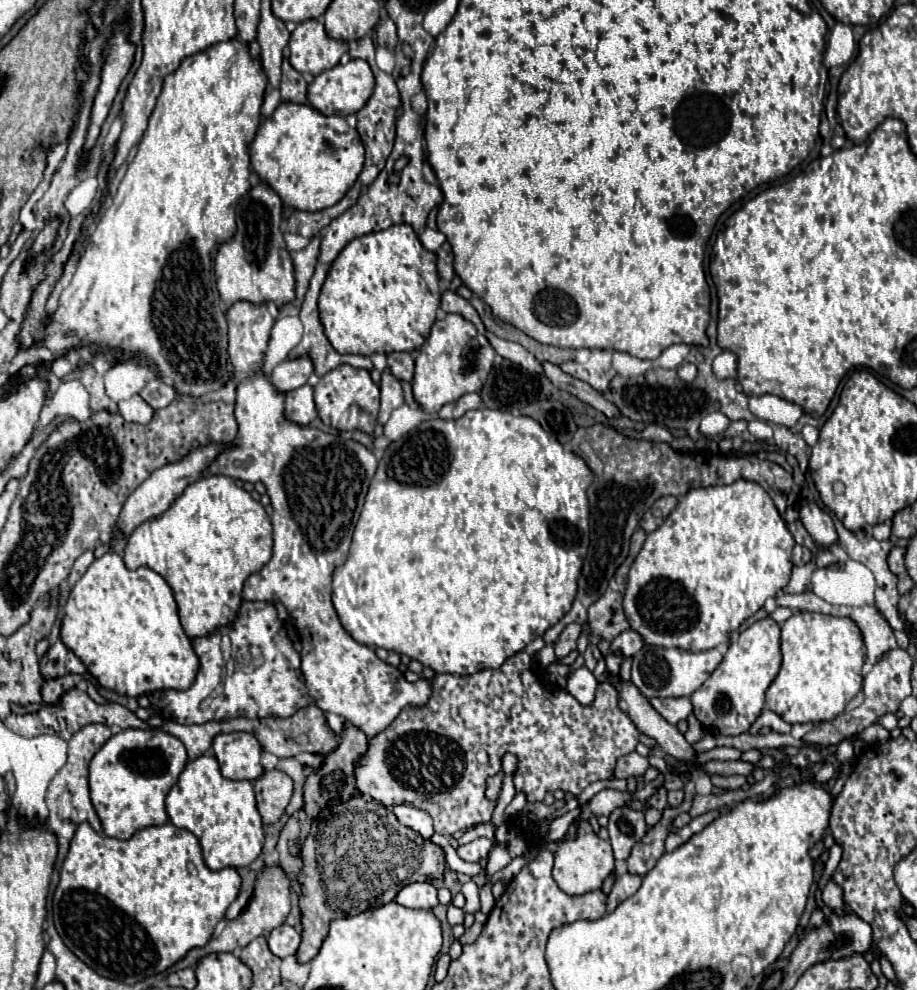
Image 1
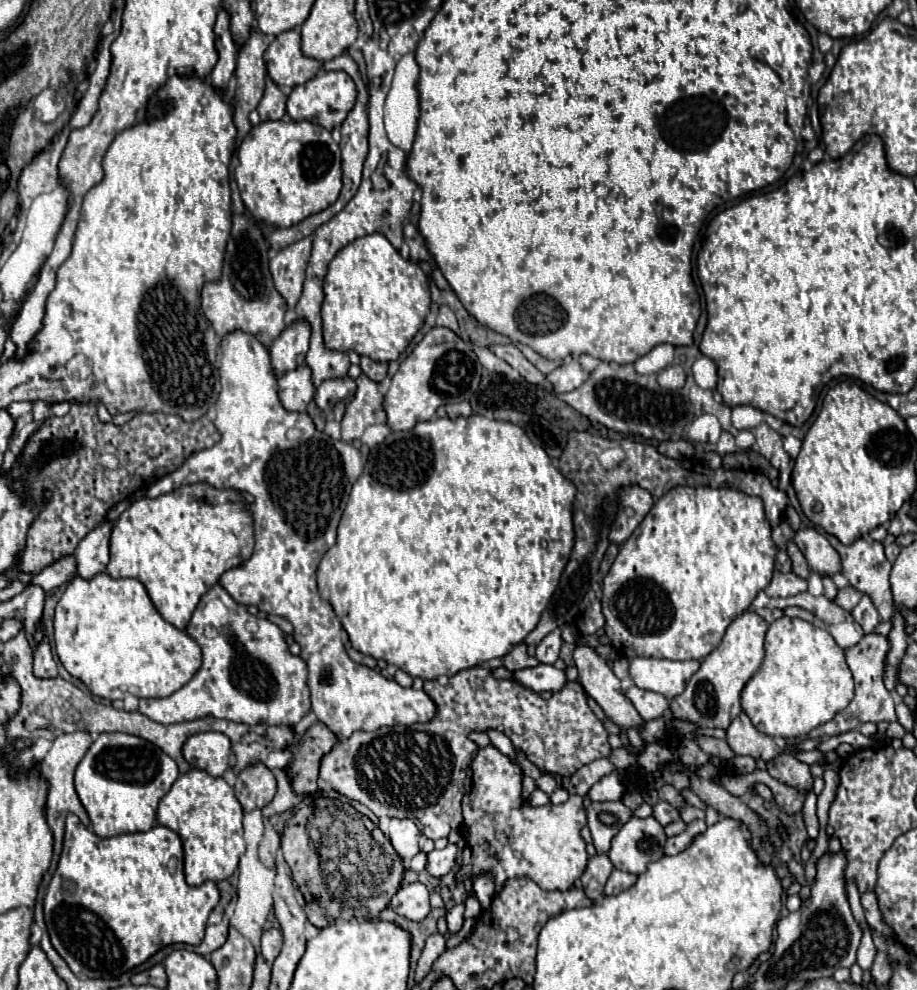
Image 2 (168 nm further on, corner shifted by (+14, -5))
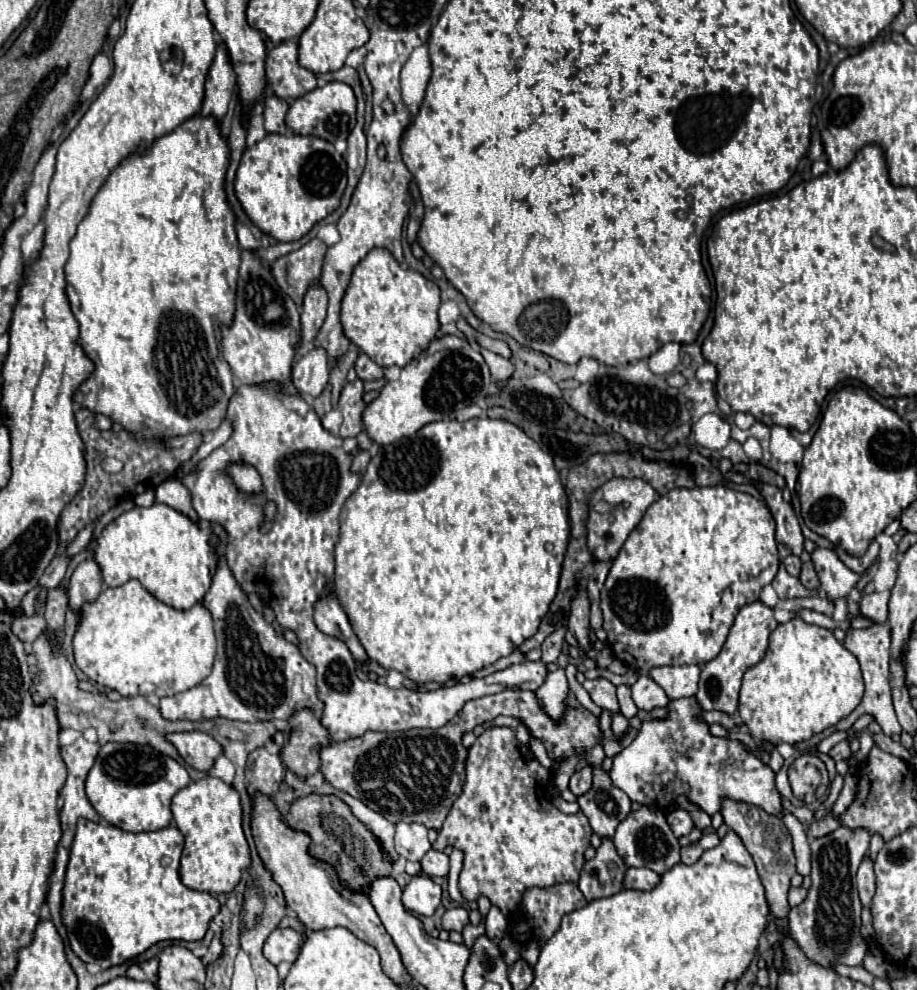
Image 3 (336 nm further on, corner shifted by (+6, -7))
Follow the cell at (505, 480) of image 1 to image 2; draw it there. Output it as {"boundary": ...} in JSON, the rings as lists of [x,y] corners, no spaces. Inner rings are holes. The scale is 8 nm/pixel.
{"boundary":[[[470,415],[458,419],[434,419],[422,421],[410,431],[390,433],[378,447],[368,455],[362,477],[354,483],[342,521],[338,525],[336,545],[326,551],[318,565],[318,593],[324,601],[334,607],[334,613],[342,621],[350,643],[364,655],[384,659],[390,665],[406,671],[420,679],[452,677],[462,669],[482,665],[490,659],[504,657],[514,645],[522,643],[524,637],[536,629],[544,609],[548,607],[566,561],[574,547],[574,525],[572,525],[572,501],[576,489],[558,467],[554,467],[548,453],[534,445],[522,427],[506,421],[488,419],[484,415]]]}

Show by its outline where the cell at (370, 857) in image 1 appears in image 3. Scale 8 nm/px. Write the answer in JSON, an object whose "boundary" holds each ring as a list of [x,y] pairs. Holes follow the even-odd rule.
{"boundary":[[[306,795],[298,797],[290,803],[290,811],[286,821],[292,829],[306,831],[312,837],[310,853],[316,859],[322,859],[336,867],[338,879],[342,885],[358,891],[366,879],[374,879],[374,875],[390,875],[390,857],[382,851],[378,839],[358,821],[350,807],[338,799],[336,795]]]}

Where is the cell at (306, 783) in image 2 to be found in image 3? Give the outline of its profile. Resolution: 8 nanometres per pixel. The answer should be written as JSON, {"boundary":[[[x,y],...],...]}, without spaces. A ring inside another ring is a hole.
{"boundary":[[[300,709],[288,719],[290,735],[280,749],[284,765],[298,777],[310,777],[320,769],[318,749],[330,745],[326,729],[310,709]]]}

